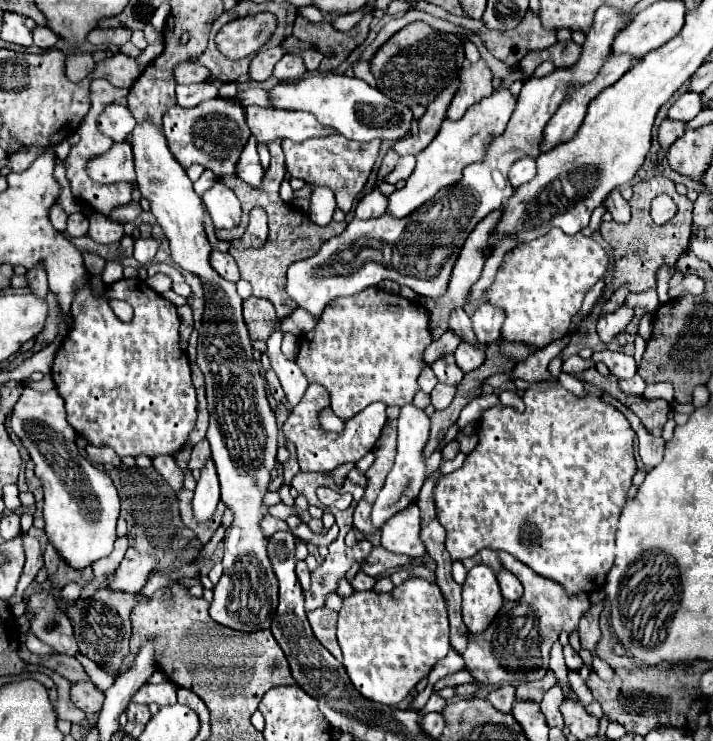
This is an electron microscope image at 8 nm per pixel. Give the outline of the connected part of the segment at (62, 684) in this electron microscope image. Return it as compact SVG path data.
M52 673L52 679L56 683L58 699L56 699L56 713L58 719L68 719L74 725L84 725L86 723L86 713L80 711L72 701L70 701L70 681L64 679L58 673Z

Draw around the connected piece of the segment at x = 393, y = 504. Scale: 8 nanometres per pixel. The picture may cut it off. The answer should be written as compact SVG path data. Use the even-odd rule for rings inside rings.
M406 405L400 411L398 417L398 453L392 471L386 477L386 483L382 491L378 493L378 499L372 507L372 523L376 529L380 529L392 515L404 511L412 503L418 501L418 491L422 489L422 483L426 481L426 455L424 447L430 437L430 419L422 409L416 409L414 405Z

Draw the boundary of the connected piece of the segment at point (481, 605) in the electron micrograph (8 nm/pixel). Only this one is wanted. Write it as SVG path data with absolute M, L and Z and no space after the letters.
M476 565L468 571L462 585L462 617L470 633L482 633L498 609L504 597L496 581L496 573L486 565Z

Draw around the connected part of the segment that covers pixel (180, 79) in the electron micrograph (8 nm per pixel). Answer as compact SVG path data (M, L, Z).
M186 61L186 63L180 63L178 67L174 67L174 79L176 79L176 83L184 83L184 85L200 83L200 81L208 79L208 69L198 63Z

